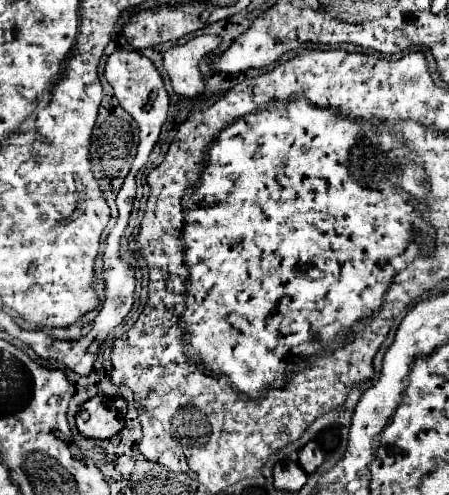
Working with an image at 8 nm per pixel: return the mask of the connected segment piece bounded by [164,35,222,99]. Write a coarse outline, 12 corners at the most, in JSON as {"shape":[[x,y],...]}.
{"shape":[[202,35],[164,55],[164,71],[178,95],[204,95],[200,61],[222,39]]}

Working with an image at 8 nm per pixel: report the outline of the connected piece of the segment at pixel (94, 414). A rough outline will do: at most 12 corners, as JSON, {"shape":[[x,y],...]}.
{"shape":[[98,395],[80,407],[76,425],[86,439],[122,431],[120,397]]}

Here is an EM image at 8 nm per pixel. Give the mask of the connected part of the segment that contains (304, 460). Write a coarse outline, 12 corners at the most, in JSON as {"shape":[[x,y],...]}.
{"shape":[[316,443],[302,447],[298,463],[312,475],[324,463]]}

